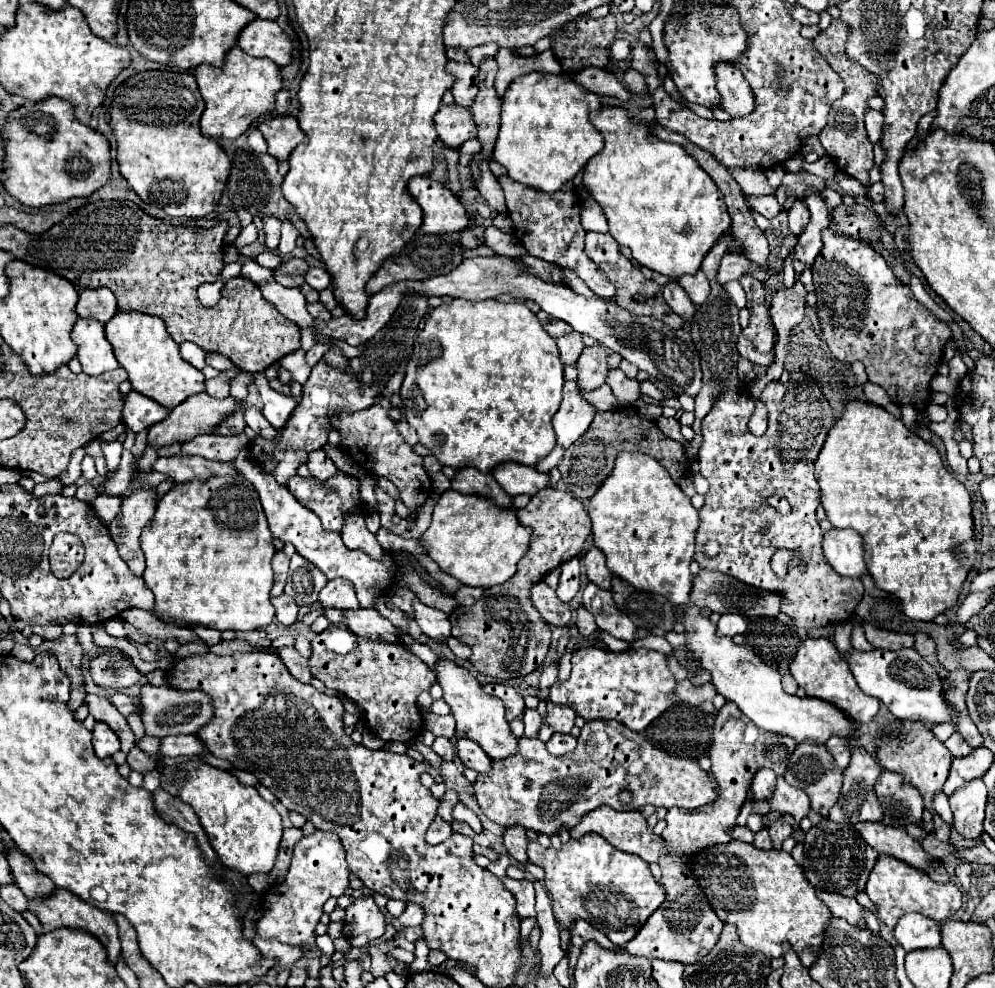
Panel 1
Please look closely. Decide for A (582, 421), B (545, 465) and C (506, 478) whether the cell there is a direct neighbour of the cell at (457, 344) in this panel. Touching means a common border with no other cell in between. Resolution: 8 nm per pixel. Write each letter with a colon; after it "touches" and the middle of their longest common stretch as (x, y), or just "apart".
A: touches (556, 412)
B: touches (545, 455)
C: touches (513, 462)

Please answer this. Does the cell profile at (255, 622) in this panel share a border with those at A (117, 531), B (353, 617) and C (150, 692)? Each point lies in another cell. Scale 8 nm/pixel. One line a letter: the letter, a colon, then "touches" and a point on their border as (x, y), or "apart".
A: touches (140, 537)
B: apart
C: apart

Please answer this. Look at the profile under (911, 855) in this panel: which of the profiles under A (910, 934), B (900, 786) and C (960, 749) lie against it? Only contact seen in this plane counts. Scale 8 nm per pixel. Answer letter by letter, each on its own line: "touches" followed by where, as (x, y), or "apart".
A: apart
B: touches (892, 826)
C: apart

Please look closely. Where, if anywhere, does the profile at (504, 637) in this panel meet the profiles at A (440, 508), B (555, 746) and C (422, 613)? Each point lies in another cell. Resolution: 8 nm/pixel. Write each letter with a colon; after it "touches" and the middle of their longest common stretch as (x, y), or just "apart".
A: touches (522, 556)
B: apart
C: touches (450, 625)

